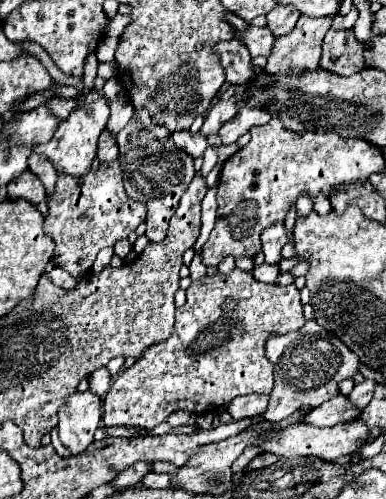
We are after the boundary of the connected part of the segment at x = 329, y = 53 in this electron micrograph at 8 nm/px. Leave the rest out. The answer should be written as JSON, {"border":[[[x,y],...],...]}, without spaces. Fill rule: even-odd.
{"border":[[[329,30],[323,40],[321,68],[339,76],[351,76],[365,68],[363,44],[353,36],[353,30]]]}

